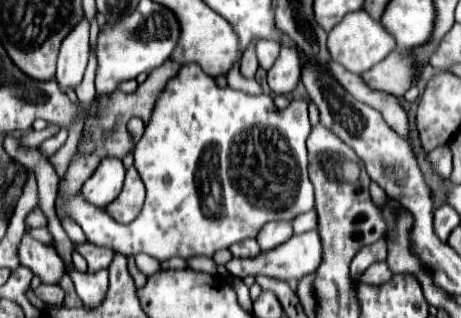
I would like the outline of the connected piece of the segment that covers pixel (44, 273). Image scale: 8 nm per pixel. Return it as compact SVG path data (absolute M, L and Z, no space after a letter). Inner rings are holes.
M25 232L23 240L19 242L17 258L19 258L21 266L31 268L35 272L35 276L39 276L45 284L49 284L49 282L57 284L65 272L63 260L57 254L57 250L35 240L29 232Z

